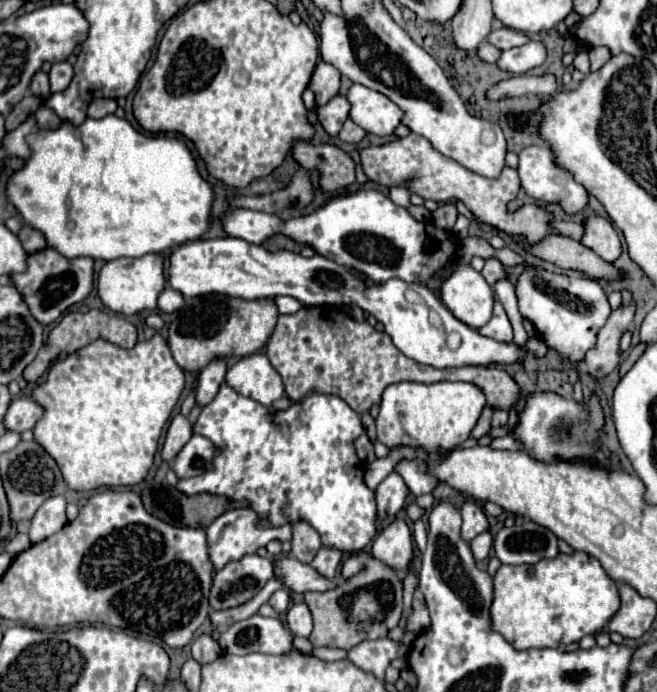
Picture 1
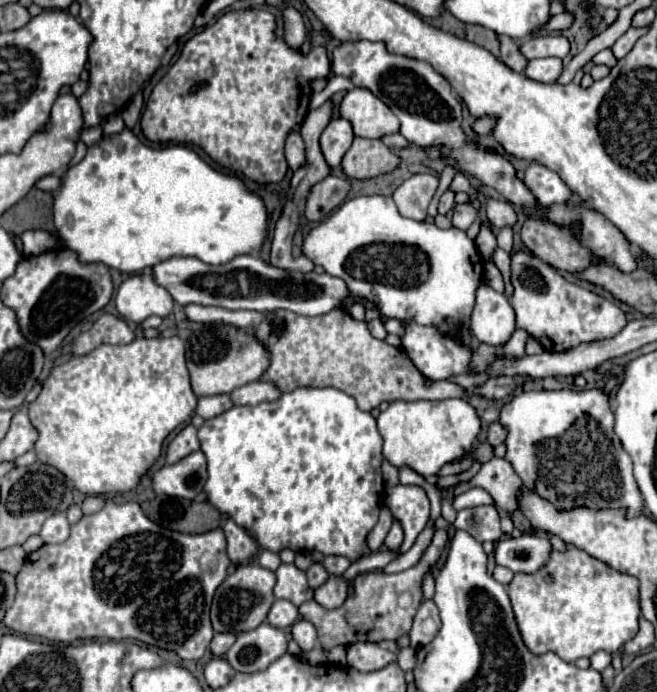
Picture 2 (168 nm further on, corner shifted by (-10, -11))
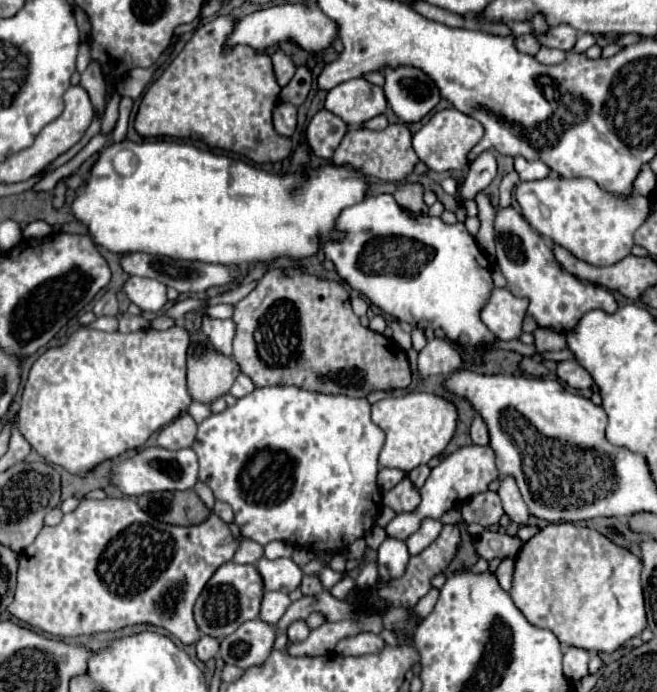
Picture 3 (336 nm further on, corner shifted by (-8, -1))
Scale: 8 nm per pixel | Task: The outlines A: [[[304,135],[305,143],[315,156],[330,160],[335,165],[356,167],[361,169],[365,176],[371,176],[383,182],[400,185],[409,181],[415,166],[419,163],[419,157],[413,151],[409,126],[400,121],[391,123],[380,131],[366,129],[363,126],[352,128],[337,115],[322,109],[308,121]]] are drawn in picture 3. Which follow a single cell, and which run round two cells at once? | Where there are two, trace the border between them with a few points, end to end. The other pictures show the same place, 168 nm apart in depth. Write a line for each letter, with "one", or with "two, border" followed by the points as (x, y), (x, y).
A: two, border (349, 127), (332, 152), (330, 159)

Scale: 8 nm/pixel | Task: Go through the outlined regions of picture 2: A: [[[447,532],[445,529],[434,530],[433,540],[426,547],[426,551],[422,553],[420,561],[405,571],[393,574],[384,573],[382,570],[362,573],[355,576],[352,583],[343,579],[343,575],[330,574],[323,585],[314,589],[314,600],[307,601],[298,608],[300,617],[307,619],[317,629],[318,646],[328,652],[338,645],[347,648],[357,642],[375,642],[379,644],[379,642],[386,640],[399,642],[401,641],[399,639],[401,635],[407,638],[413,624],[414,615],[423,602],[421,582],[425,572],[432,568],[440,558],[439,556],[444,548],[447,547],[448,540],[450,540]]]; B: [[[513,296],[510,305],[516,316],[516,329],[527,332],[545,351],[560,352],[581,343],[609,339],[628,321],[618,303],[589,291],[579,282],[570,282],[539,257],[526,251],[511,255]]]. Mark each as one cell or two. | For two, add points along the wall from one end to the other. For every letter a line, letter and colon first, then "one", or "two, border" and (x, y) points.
A: two, border (352, 583), (346, 598), (338, 607), (326, 608), (316, 600), (313, 600)
B: one

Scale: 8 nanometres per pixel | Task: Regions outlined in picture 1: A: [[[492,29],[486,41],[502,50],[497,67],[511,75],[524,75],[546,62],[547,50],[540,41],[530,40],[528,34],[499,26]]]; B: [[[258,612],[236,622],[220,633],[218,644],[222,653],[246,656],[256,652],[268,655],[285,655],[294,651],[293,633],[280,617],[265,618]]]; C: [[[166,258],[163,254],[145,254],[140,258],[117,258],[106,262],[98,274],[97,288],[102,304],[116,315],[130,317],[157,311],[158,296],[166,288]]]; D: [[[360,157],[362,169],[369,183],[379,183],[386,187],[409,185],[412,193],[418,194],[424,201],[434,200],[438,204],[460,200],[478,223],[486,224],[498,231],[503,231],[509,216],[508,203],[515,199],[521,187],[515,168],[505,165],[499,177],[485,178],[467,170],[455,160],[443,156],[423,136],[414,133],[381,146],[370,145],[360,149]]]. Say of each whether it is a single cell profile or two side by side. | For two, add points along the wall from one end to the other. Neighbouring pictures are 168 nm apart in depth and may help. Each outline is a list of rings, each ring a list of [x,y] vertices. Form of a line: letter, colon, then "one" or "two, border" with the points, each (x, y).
A: two, border (530, 40), (522, 45), (510, 47), (502, 51)
B: one
C: one
D: one

